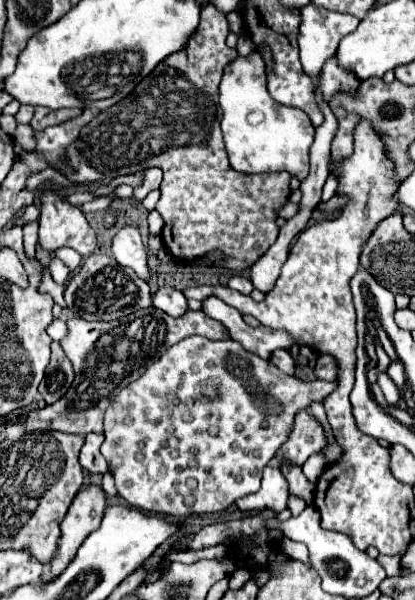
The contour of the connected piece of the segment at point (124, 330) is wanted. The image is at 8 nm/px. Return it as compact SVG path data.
M155 307L139 309L123 319L109 323L85 321L81 317L75 317L67 321L67 327L69 335L61 341L61 347L67 353L69 361L73 363L75 381L57 403L45 405L43 409L25 411L21 423L27 431L53 429L75 435L103 433L103 413L111 397L115 397L119 389L139 379L139 375L149 365L159 361L159 357L173 343L191 335L203 335L207 339L229 339L227 327L223 323L207 317L203 311L191 311L191 309L187 309L187 313L177 319Z

